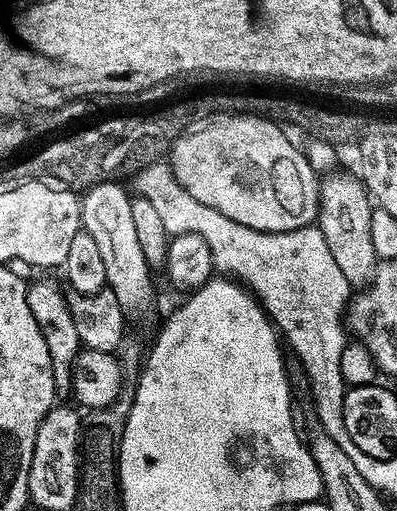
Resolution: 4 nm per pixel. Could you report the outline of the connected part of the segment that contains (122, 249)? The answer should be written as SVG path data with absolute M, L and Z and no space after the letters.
M118 182L97 184L82 200L82 227L96 240L107 270L108 288L115 292L117 301L127 317L142 316L154 304L154 288L150 282L152 269L145 260L135 219L132 218L133 199Z

